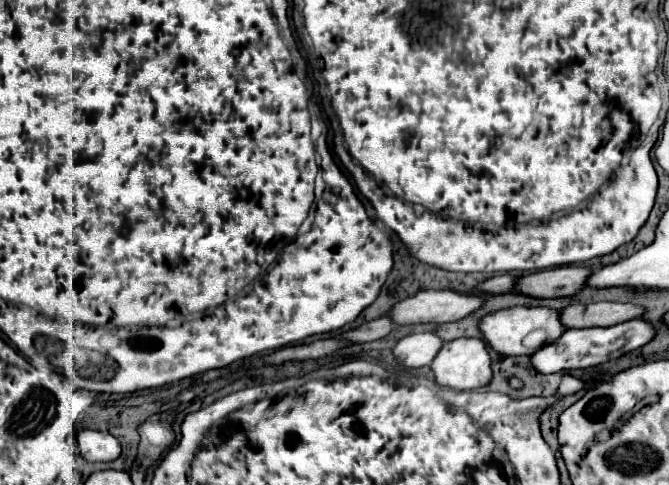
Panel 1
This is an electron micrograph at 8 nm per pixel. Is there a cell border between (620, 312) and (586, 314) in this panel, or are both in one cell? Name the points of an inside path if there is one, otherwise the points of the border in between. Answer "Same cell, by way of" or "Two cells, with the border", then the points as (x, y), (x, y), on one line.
Same cell, by way of (603, 317)

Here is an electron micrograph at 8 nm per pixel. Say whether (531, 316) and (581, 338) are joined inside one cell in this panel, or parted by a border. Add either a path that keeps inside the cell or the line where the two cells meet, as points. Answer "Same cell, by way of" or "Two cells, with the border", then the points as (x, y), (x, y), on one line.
Two cells, with the border (550, 342), (557, 341), (567, 331), (567, 329)

